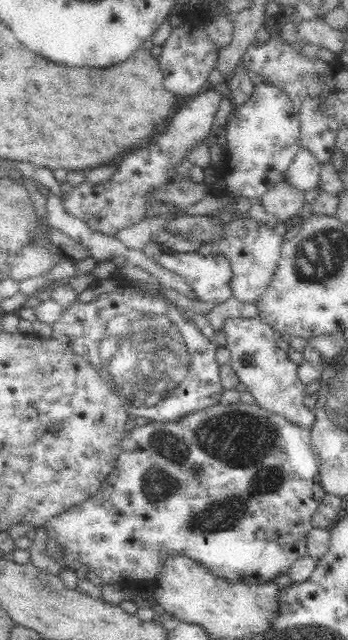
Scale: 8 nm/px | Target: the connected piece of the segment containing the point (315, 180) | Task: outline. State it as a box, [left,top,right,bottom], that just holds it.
[283,148,321,194]

